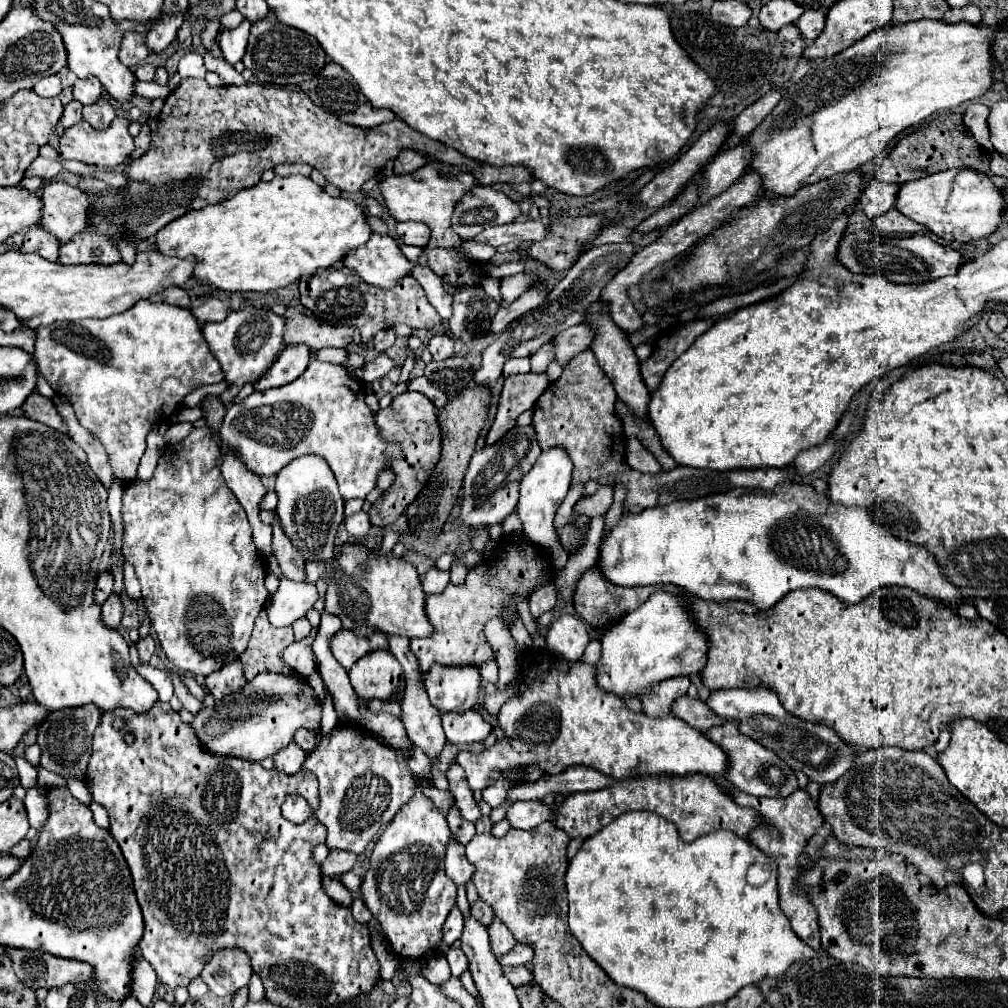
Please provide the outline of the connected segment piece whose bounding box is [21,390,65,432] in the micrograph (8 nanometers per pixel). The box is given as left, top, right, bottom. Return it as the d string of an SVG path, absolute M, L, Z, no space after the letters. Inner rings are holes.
M33 390L27 400L23 402L21 406L23 414L31 420L37 420L37 422L43 422L47 426L53 426L57 428L59 432L65 432L65 428L61 428L61 416L57 416L57 410L53 408L53 402L45 396L41 396L37 390Z

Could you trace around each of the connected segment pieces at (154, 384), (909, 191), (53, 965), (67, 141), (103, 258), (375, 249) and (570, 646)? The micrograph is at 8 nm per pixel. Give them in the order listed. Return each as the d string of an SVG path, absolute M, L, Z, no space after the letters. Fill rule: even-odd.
M149 300L137 302L127 312L109 316L109 318L87 318L69 322L69 330L57 330L55 324L37 328L37 342L35 342L35 356L41 374L51 384L51 388L57 394L67 396L71 402L75 416L79 424L91 432L107 450L109 464L113 468L113 474L121 478L123 482L133 482L137 476L137 464L145 452L145 438L149 430L155 426L155 422L161 422L177 412L177 408L183 404L183 398L203 384L215 384L225 378L217 358L207 348L207 342L201 334L201 326L197 318L187 308L169 306L165 302L153 304ZM95 340L107 348L105 352L95 352ZM173 378L173 406L167 402L169 388L163 384L165 380Z
M945 170L917 182L903 184L895 206L905 216L927 226L943 240L973 242L987 238L997 230L997 226L1003 222L1007 200L1003 190L997 188L987 174L977 170Z
M5 950L5 954L13 962L13 970L17 978L29 988L59 988L65 984L83 984L89 982L93 972L89 964L79 960L65 960L41 952L25 952L25 950Z
M115 118L111 122L111 126L107 130L95 130L89 128L89 124L85 124L85 120L81 120L79 124L67 128L61 136L61 156L65 160L79 160L83 164L91 164L91 166L99 166L103 170L113 170L119 168L121 164L125 164L129 160L129 154L133 152L133 138L127 132L129 120L127 118Z
M81 232L59 248L59 262L61 264L117 264L121 262L121 254L111 240L105 240L105 236L97 236L97 232Z
M371 232L369 242L349 250L343 264L353 268L365 282L373 286L391 288L399 278L409 276L413 264L403 256L397 242L387 234Z
M563 614L555 622L549 624L545 642L553 654L565 656L567 660L577 662L577 660L581 660L581 656L589 644L587 624L581 622L573 614Z

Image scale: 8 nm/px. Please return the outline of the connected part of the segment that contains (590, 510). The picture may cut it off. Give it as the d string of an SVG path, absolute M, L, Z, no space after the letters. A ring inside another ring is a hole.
M599 488L593 496L581 498L581 500L577 502L577 506L573 508L573 516L585 514L585 516L595 518L599 515L607 514L607 510L611 508L611 504L613 504L611 488Z

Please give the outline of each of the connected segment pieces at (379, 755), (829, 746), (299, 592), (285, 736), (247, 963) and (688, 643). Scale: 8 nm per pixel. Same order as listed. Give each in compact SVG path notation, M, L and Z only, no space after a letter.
M337 726L329 736L307 754L303 770L309 770L319 780L319 808L317 820L327 828L325 844L337 850L349 850L361 854L365 846L381 832L381 824L387 824L403 802L413 796L413 776L407 770L407 754L395 750L375 736L351 728Z
M731 688L731 690L713 690L705 702L709 710L717 716L737 722L737 730L761 746L773 750L781 756L793 770L801 770L809 780L827 784L841 778L853 764L855 750L847 746L831 728L823 724L813 724L799 720L785 712L775 692L767 688Z
M281 578L279 590L267 602L267 616L271 626L283 628L291 626L295 620L303 618L317 602L317 588L311 582L291 582Z
M257 674L239 692L219 700L215 708L201 708L191 726L209 752L261 762L291 744L299 728L319 730L321 702L307 680L301 678L299 674Z
M223 948L205 964L201 978L217 996L233 996L249 984L251 960L241 948Z
M659 592L607 630L601 640L603 656L597 664L599 686L627 698L629 694L641 696L661 680L699 674L707 662L709 640L707 634L693 622L685 604L685 598L679 594Z

